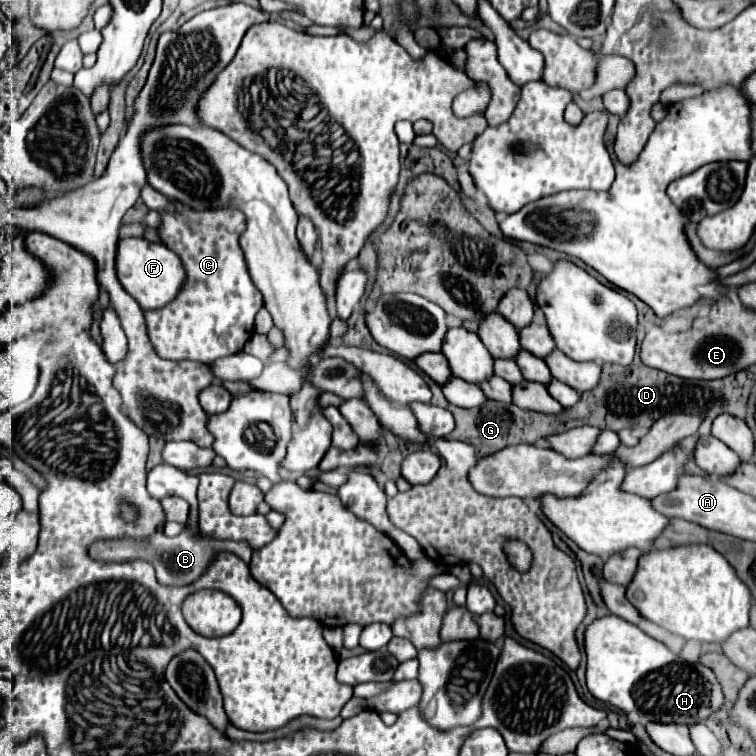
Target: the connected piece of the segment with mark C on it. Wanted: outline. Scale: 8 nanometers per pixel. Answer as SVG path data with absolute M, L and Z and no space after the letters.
M176 203L176 213L162 213L162 227L158 229L164 245L172 249L186 267L186 285L182 289L182 297L174 301L174 305L166 305L166 309L146 311L146 325L152 345L158 355L164 359L192 359L200 363L214 363L220 357L228 357L240 353L244 345L250 341L254 333L254 317L264 305L262 293L252 283L252 277L246 267L244 253L238 245L238 233L242 233L242 213L234 213L234 209L208 209L208 211L192 211L184 205Z

